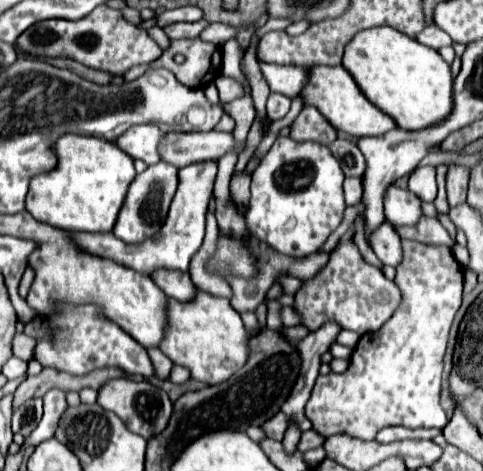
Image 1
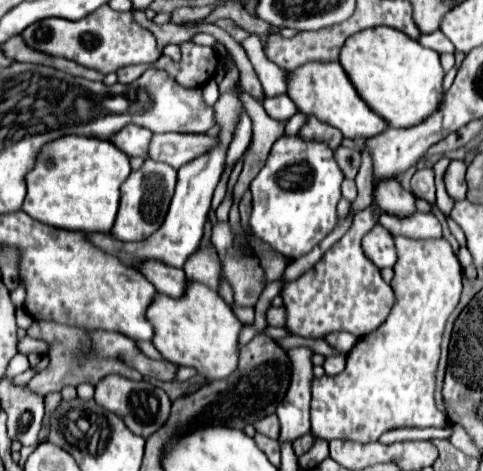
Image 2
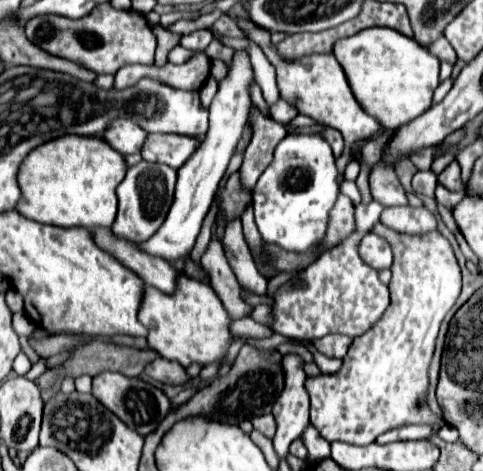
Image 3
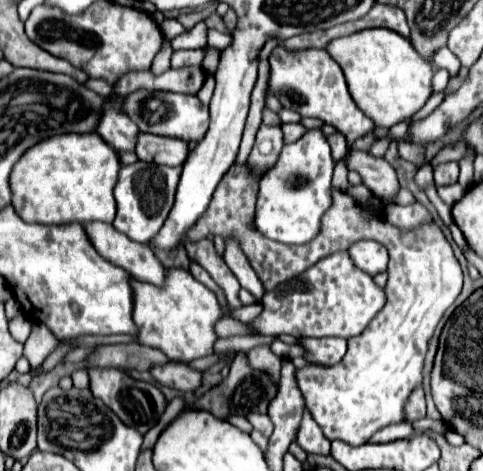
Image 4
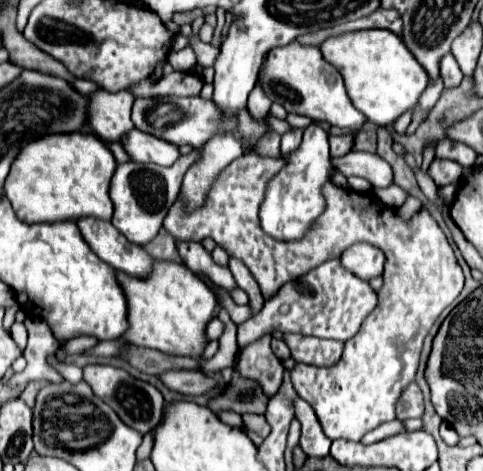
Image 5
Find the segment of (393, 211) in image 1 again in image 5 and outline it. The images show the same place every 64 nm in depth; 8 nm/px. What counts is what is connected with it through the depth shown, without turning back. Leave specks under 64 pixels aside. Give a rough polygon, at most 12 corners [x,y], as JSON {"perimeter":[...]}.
{"perimeter":[[348,152],[332,166],[366,178],[374,188],[394,182],[392,168],[378,154]]}

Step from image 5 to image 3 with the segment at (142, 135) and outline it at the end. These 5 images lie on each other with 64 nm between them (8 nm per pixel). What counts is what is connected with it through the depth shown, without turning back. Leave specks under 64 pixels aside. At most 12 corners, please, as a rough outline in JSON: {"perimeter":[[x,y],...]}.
{"perimeter":[[148,134],[146,162],[180,168],[198,140],[178,134]]}

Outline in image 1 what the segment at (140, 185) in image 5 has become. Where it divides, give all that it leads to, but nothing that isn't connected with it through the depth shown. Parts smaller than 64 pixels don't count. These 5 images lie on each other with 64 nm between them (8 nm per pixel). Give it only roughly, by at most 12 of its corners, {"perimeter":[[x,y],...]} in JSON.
{"perimeter":[[148,166],[128,186],[116,238],[136,244],[166,220],[178,170]]}

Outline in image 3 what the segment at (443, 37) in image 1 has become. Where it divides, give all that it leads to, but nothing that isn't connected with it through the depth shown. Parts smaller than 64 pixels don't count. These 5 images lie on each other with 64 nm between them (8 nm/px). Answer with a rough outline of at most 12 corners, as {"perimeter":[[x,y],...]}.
{"perimeter":[[446,38],[428,46],[440,62],[456,64],[456,52]]}

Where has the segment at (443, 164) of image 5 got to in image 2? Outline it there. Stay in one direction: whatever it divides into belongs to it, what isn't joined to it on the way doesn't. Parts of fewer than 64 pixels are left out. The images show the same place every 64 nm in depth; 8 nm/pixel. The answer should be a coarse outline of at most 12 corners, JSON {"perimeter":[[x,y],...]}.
{"perimeter":[[452,160],[444,184],[454,200],[466,198],[466,164]]}

